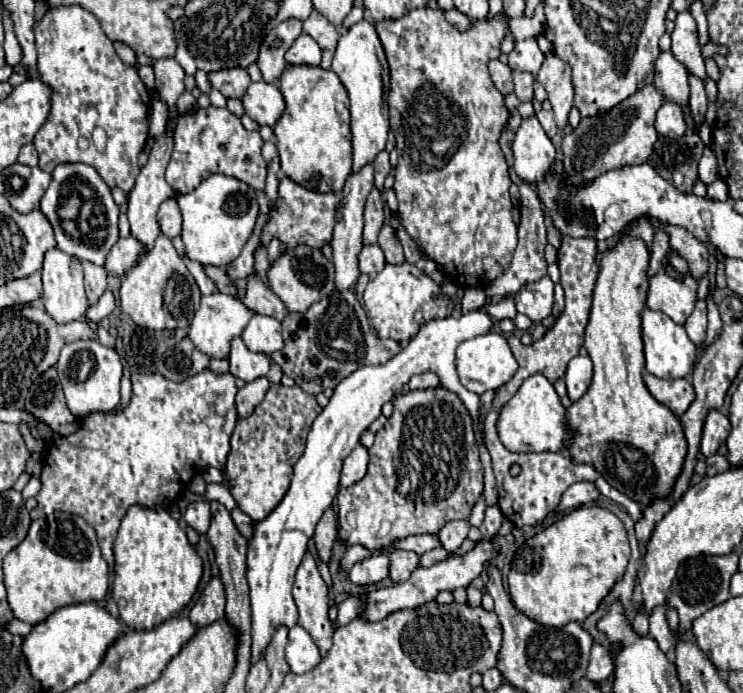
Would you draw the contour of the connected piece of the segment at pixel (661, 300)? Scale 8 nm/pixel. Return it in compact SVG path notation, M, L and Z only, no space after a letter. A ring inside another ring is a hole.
M664 270L650 278L646 306L650 310L660 310L670 316L676 324L684 324L692 314L696 304L698 282L692 276L686 276L684 282L672 280Z

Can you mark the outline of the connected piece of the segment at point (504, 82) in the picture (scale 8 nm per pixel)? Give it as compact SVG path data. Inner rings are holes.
M490 60L488 70L490 70L490 76L492 76L494 86L496 86L502 94L510 94L512 88L514 88L510 66L508 66L508 64L502 64L500 60Z

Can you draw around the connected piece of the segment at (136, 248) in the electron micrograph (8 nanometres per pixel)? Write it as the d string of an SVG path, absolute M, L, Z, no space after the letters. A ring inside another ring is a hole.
M132 236L120 238L110 248L110 254L106 254L104 270L110 276L122 276L134 266L134 262L138 262L140 254L142 254L142 244L136 238L132 238Z

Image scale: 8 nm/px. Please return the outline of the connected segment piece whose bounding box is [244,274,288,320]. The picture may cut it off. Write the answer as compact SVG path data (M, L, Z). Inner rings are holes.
M248 276L246 278L246 294L244 294L244 304L248 308L252 308L254 312L258 314L266 314L266 316L272 316L276 320L282 320L288 310L286 306L282 304L282 300L256 276Z

